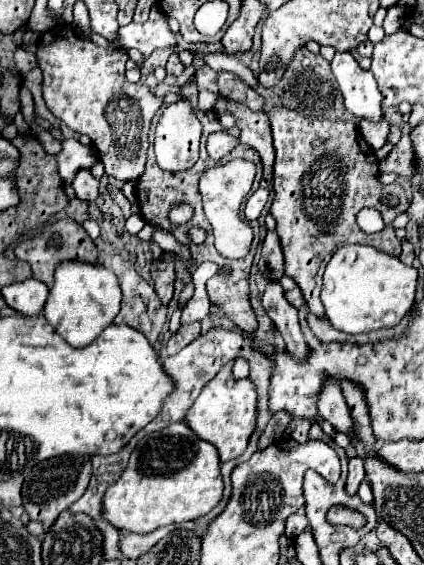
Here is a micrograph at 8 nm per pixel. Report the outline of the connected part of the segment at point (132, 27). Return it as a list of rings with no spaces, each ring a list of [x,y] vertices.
[[[165,18],[159,21],[143,23],[143,25],[137,25],[137,23],[129,23],[125,27],[119,27],[119,33],[117,33],[117,41],[121,47],[129,49],[129,47],[135,47],[143,53],[144,61],[148,56],[153,53],[155,45],[175,45],[175,37],[173,33],[169,31],[168,23]]]

